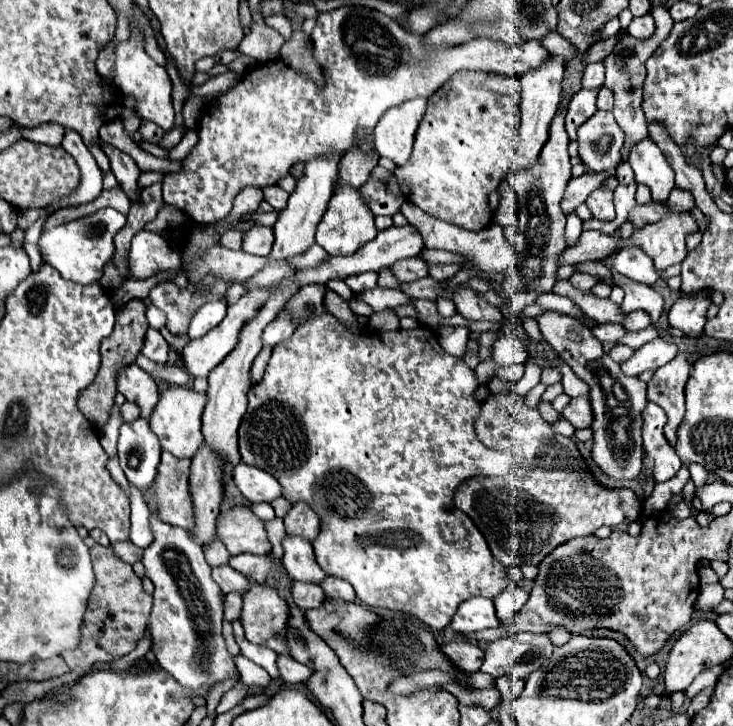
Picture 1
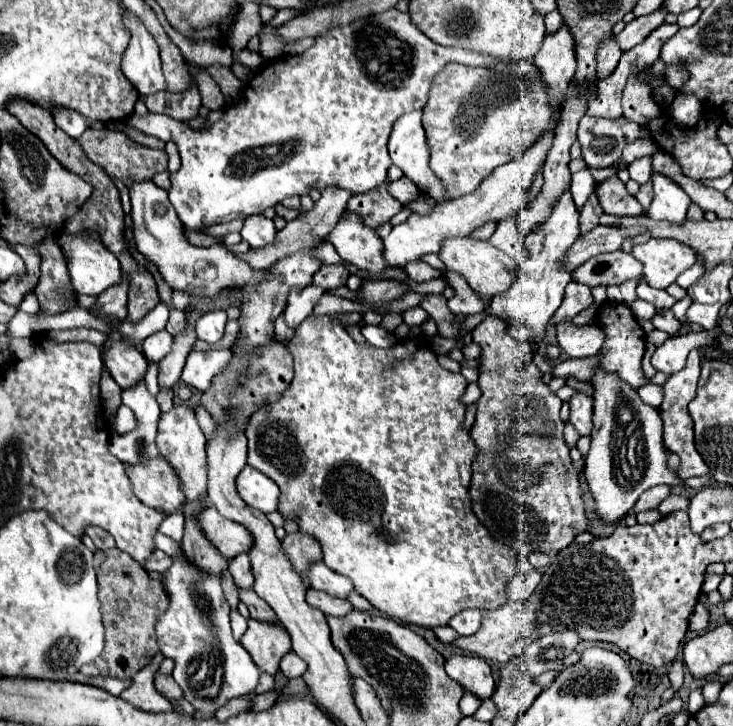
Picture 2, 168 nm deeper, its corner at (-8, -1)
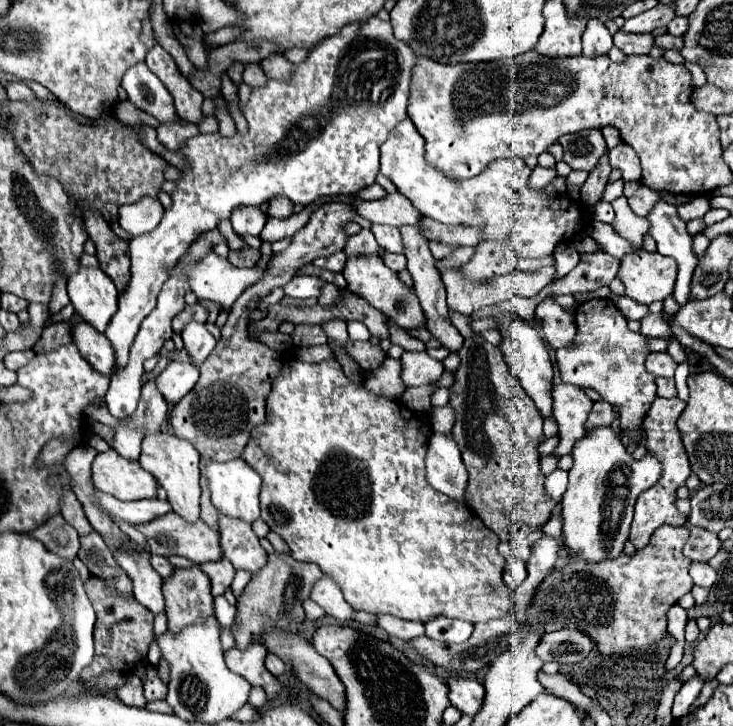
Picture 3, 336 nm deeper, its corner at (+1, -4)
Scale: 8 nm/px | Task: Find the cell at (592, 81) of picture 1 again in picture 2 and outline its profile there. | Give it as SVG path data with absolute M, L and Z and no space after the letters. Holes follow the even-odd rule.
M614 38L602 40L596 50L596 60L598 60L598 76L610 76L614 68L618 66L618 60L622 56L622 50L618 48L618 42Z

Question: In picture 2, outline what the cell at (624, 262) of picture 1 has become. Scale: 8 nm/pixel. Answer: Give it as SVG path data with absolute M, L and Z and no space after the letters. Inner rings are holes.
M622 250L610 252L610 254L598 254L590 258L582 268L576 268L572 272L572 282L586 284L590 288L594 286L620 286L622 282L630 278L642 276L642 264L634 260L632 254L626 254Z

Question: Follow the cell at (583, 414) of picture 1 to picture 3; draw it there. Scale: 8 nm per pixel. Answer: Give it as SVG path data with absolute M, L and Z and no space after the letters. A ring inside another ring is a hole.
M559 383L553 387L553 415L559 425L559 445L555 455L571 453L577 439L581 439L585 431L585 419L589 417L593 401L583 393L581 387Z

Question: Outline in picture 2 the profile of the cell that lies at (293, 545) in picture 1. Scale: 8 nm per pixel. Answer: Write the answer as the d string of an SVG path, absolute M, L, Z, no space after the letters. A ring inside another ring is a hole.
M314 562L310 564L310 568L306 570L306 576L310 580L310 586L314 590L322 590L332 598L348 598L348 594L354 590L352 580L348 580L342 574L332 572L326 564L322 562Z

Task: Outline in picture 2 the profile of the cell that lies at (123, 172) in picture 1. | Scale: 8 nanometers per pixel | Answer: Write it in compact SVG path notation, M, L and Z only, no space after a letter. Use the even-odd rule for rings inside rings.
M134 182L130 186L130 200L132 200L130 216L132 216L136 248L158 266L162 278L168 282L170 288L188 290L192 296L218 296L222 290L232 290L232 288L240 290L246 284L260 284L262 280L270 278L266 270L250 268L250 264L232 254L222 242L210 248L192 246L184 236L182 224L168 200L168 192L158 188L154 182ZM156 204L164 204L168 212L164 216L158 216L154 210Z

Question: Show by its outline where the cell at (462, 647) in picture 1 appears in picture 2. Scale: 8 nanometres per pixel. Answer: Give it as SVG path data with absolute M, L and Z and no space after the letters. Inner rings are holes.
M452 656L450 660L446 660L446 674L466 692L472 692L480 700L490 698L494 692L494 678L490 666L478 656Z

